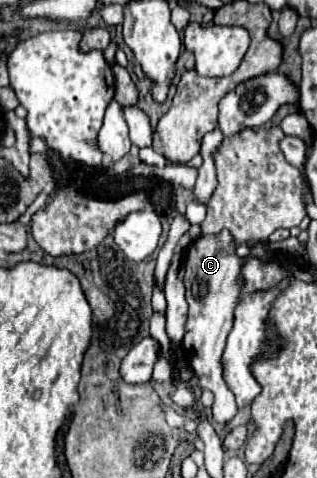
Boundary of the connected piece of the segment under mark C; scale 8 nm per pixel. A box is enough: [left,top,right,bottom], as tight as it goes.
[182,231,244,425]

